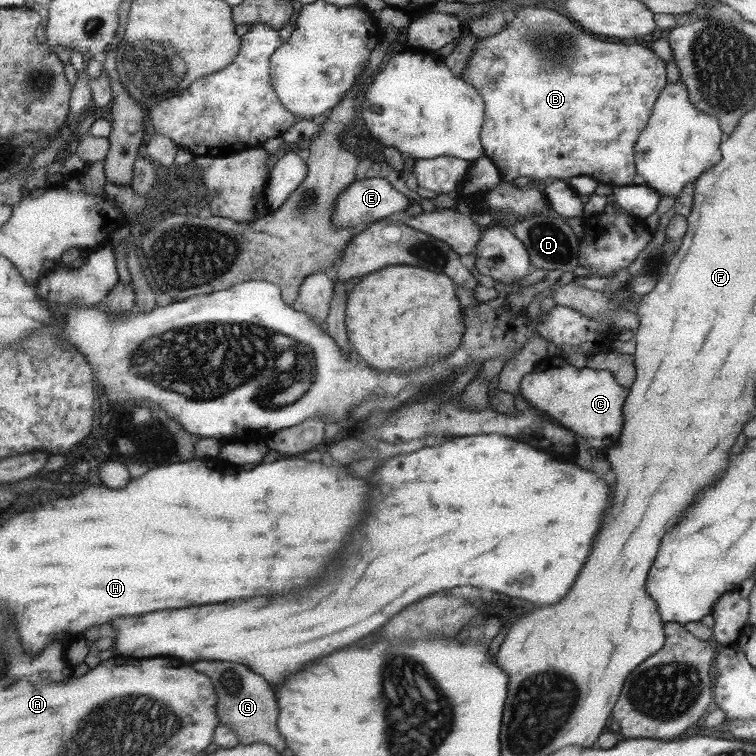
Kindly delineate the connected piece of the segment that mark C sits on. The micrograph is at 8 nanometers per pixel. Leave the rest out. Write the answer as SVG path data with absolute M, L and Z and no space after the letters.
M559 366L559 368L550 367L540 372L530 371L525 374L519 382L519 394L529 402L530 406L535 406L542 414L550 418L555 418L561 426L567 430L579 434L585 438L586 443L599 450L601 447L614 444L623 428L623 406L624 400L628 396L628 388L616 383L615 377L608 370L597 370L587 366L575 368L573 366Z

